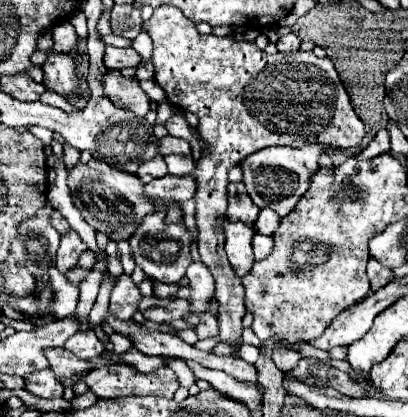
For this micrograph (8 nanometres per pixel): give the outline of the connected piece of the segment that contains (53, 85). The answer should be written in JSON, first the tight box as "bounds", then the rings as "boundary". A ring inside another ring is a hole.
{"bounds":[42,54,78,100],"boundary":[[[50,54],[42,64],[44,70],[44,86],[54,90],[56,94],[72,100],[78,94],[78,74],[76,60],[70,54]]]}

